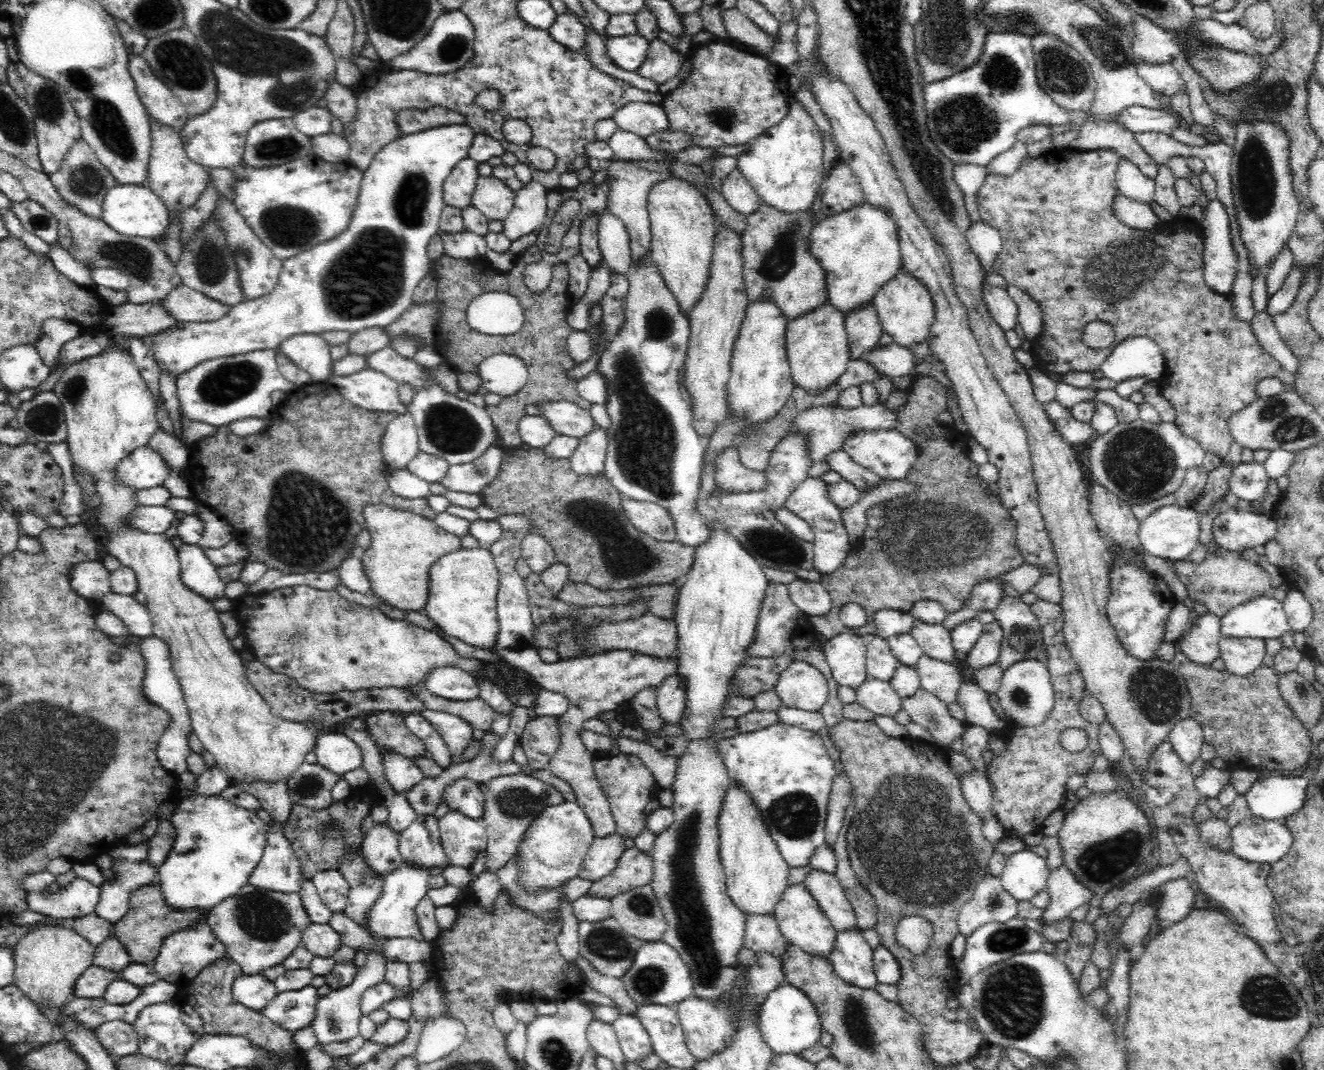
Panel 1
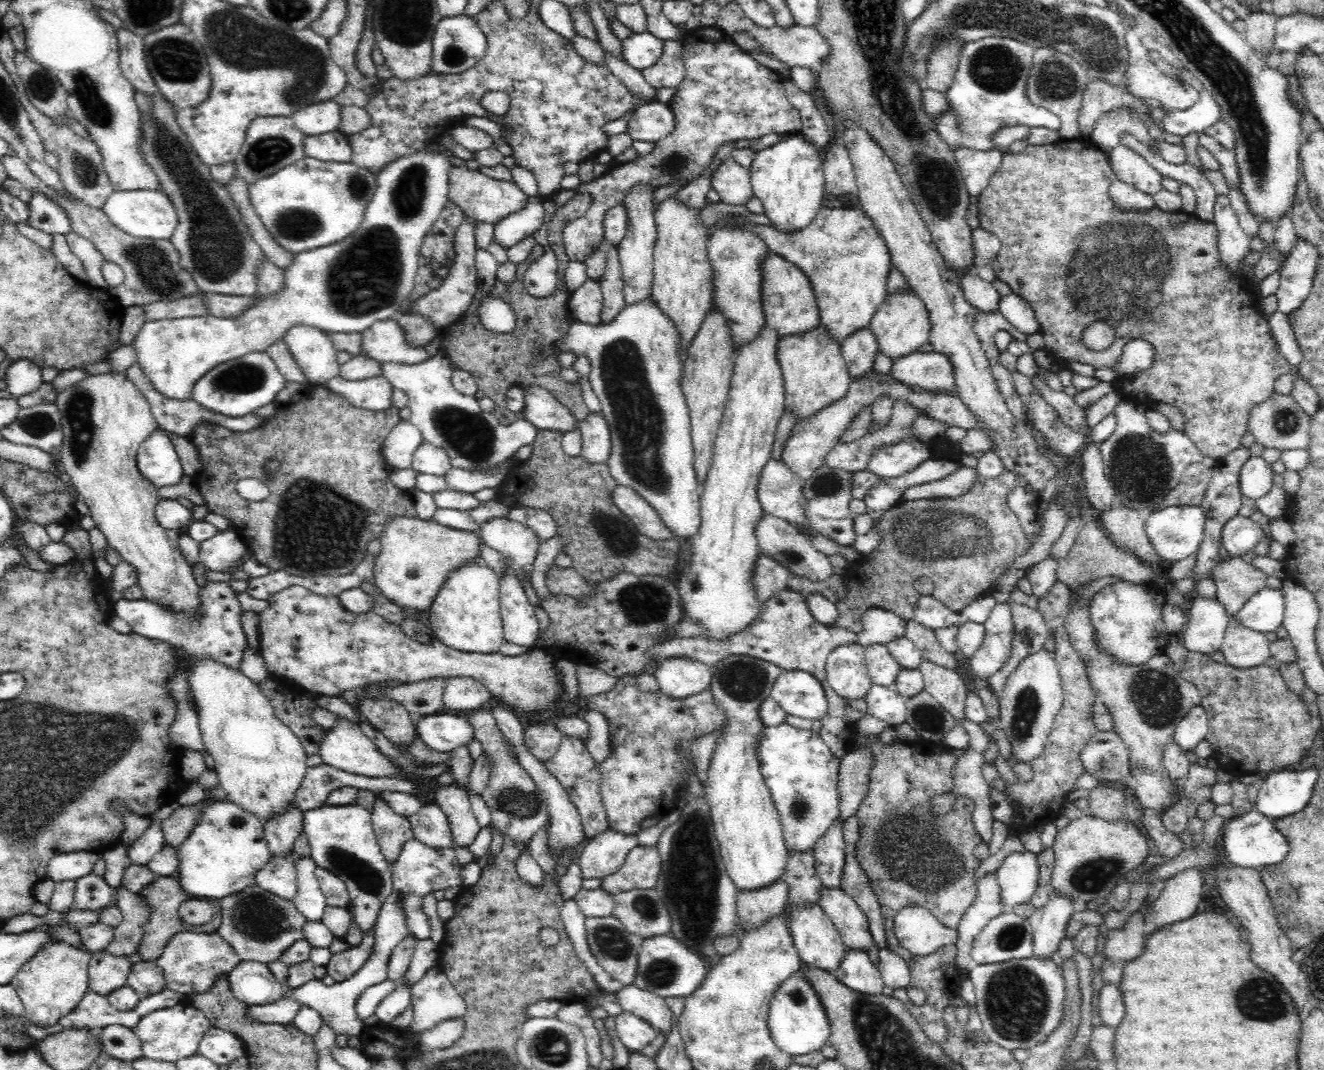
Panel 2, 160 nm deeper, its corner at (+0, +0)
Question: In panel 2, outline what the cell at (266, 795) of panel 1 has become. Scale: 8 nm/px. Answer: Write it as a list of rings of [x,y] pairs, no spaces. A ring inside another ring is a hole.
[[[290,807],[282,815],[274,815],[263,822],[271,858],[294,855],[294,844],[303,833],[303,814],[296,807]]]

